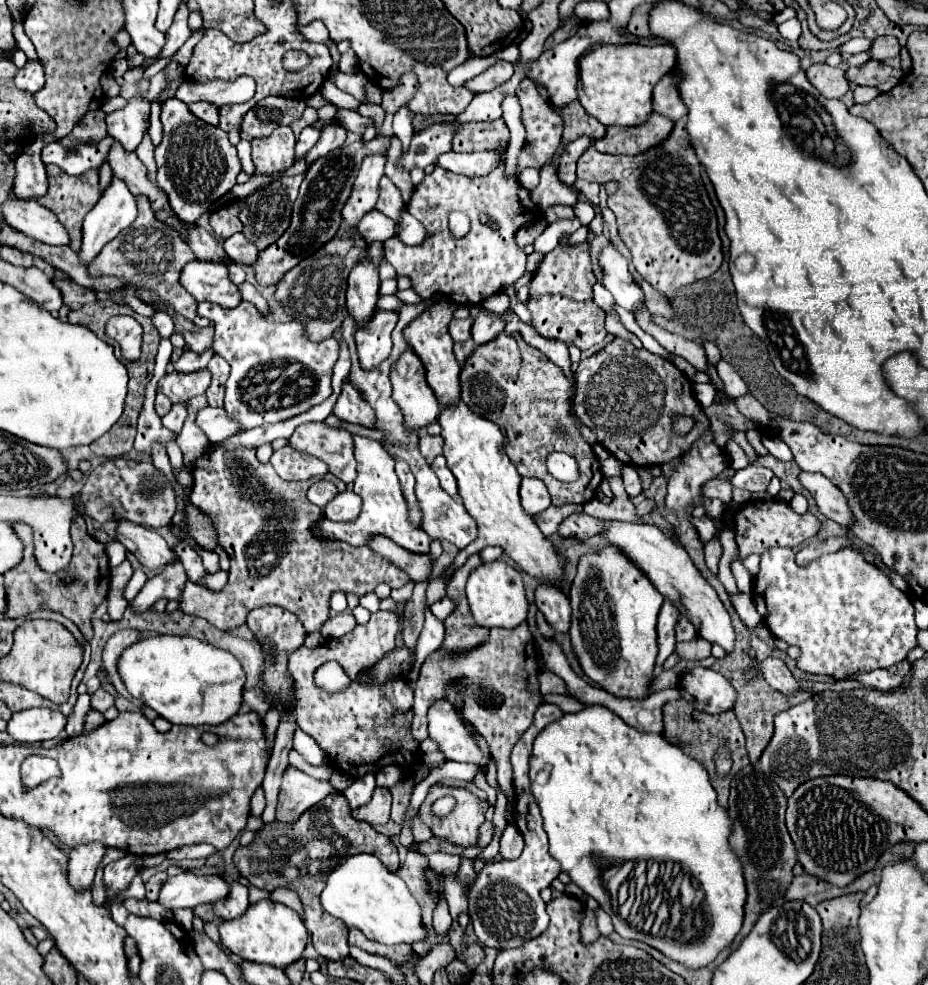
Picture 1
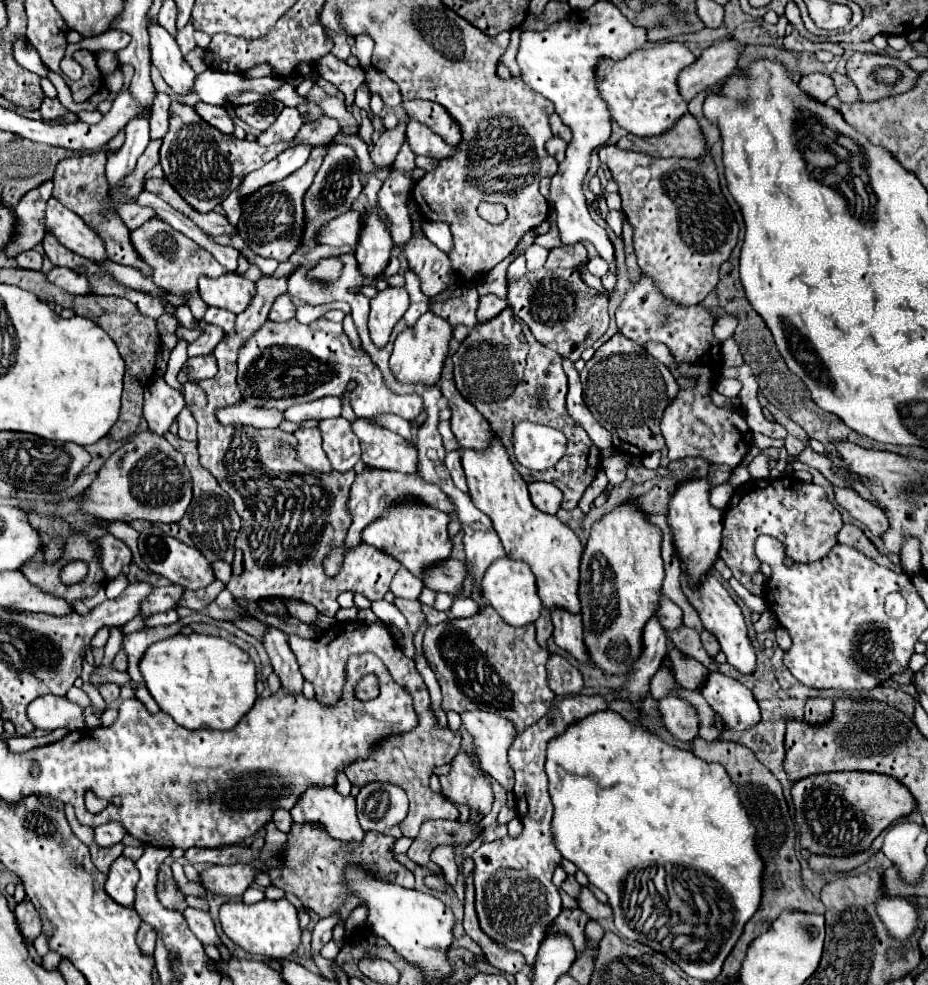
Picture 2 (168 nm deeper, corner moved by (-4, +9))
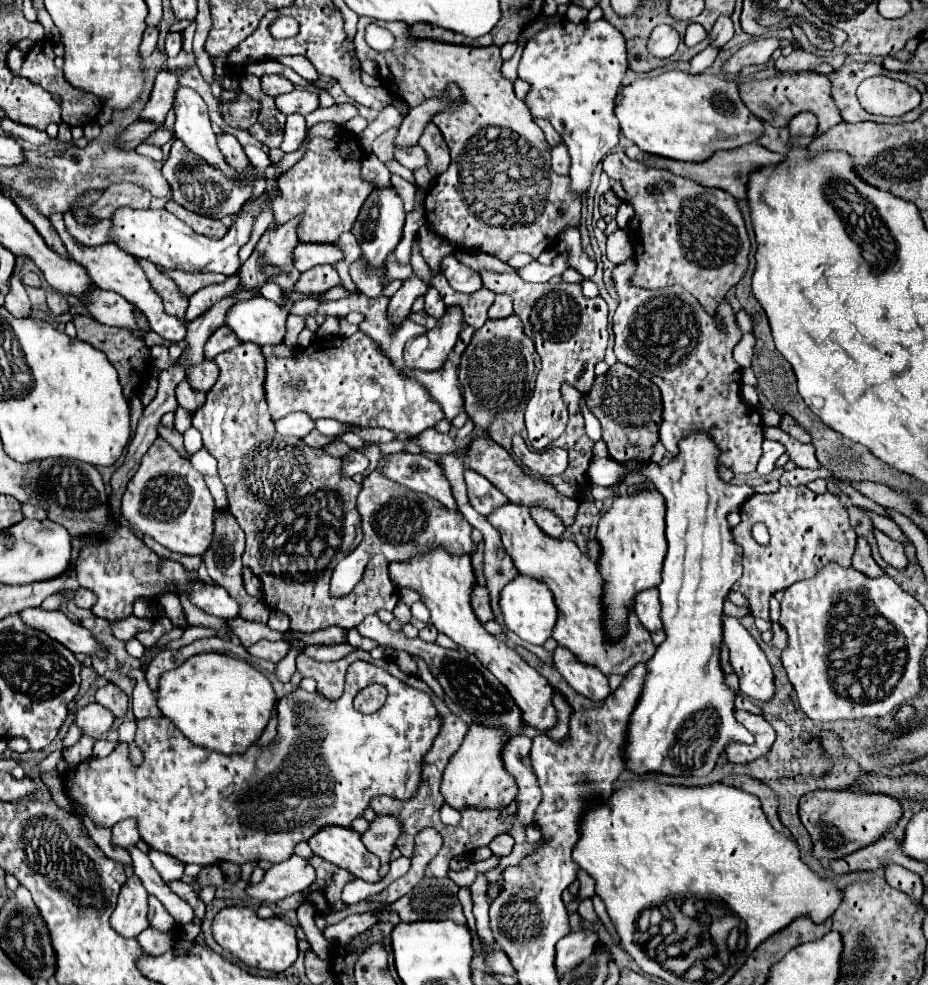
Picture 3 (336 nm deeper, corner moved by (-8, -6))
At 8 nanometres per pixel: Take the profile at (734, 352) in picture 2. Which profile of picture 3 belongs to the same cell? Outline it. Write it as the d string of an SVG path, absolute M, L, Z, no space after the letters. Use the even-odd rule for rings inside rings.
M746 333L740 343L734 347L734 359L740 367L748 367L750 365L750 359L754 355L754 343L756 343L756 337L752 333Z

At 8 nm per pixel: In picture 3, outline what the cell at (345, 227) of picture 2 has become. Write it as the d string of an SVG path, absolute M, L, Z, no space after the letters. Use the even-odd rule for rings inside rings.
M298 243L298 247L294 247L294 253L292 253L292 263L300 273L304 273L316 265L324 265L324 263L336 265L342 259L344 259L342 251L336 245L328 245L328 243L324 243L324 245Z

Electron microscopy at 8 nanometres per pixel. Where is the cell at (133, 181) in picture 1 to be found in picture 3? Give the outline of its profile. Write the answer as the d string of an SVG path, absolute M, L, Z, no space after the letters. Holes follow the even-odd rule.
M168 201L166 203L166 209L170 213L174 213L178 219L182 219L186 225L190 225L196 233L202 233L210 239L222 239L228 231L228 227L222 225L222 221L218 219L210 219L210 217L202 217L202 215L196 215L184 207L180 207L176 201Z

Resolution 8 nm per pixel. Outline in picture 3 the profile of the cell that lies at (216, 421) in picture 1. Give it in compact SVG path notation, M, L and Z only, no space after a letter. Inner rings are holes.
M302 411L290 413L284 419L276 421L276 431L280 435L292 435L292 437L300 437L300 439L306 437L314 427L316 425L314 425L312 417L308 413L302 413Z

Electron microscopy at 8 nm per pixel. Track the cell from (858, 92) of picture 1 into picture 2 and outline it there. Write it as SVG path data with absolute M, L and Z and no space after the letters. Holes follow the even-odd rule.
M844 68L834 70L834 72L832 72L832 78L834 78L834 82L836 82L838 98L840 98L842 102L858 102L860 92L858 92L858 88L856 88L856 86L852 86L852 80L848 80L848 76L846 76Z

